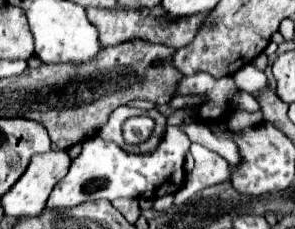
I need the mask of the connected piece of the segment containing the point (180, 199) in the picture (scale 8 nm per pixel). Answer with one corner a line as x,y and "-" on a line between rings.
192,143
189,151
195,159
195,167
187,175
181,191
175,193
173,199
175,207
183,205
191,195
195,195
205,187
211,187
221,181
229,181
229,163
221,155
201,147
199,143

